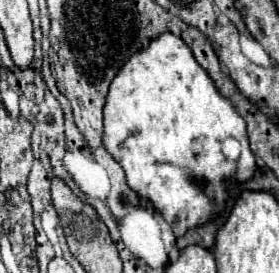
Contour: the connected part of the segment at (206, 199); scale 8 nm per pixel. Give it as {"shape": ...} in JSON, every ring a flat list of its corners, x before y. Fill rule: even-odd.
{"shape":[[169,31,151,39,143,51,131,55,131,59,119,69,107,93,103,123,103,145,125,169,129,187,139,197,153,203,153,207,173,225,177,237,185,235,185,231,195,225,211,221,223,211,227,201,227,179,245,183,257,171,243,117,233,103,219,93,209,73,195,61,191,47]]}

